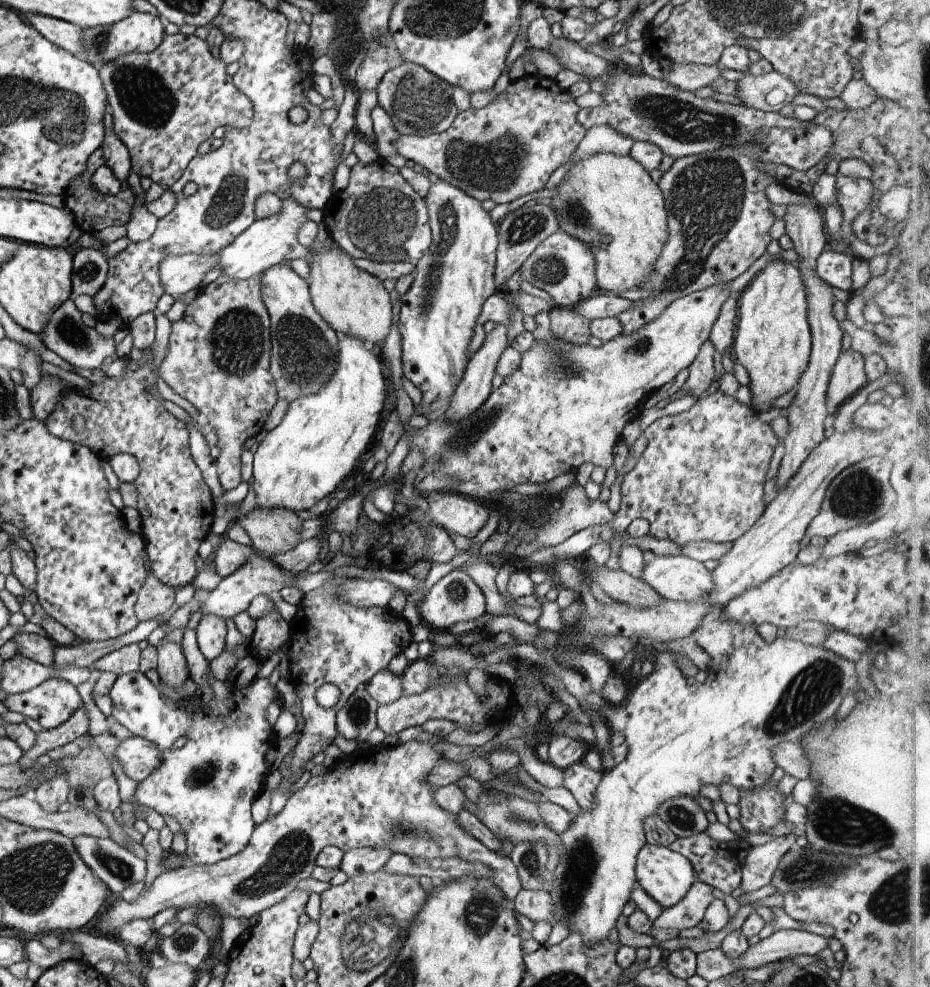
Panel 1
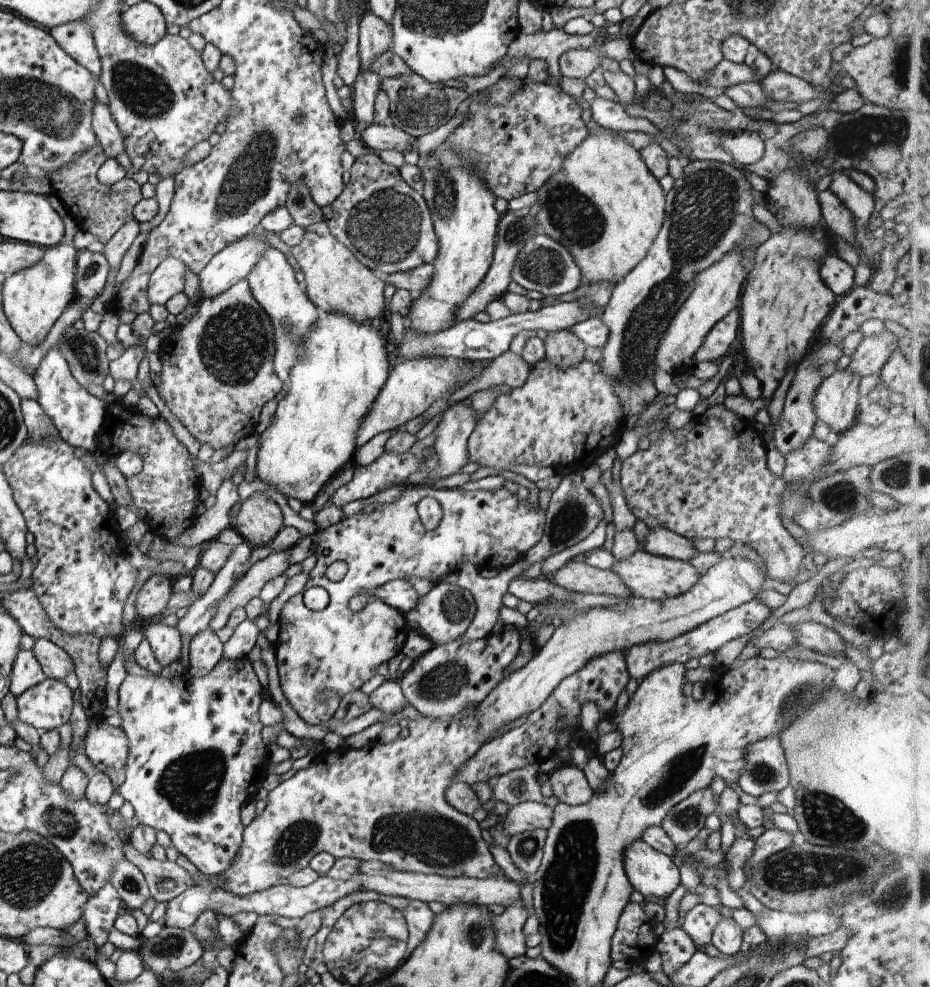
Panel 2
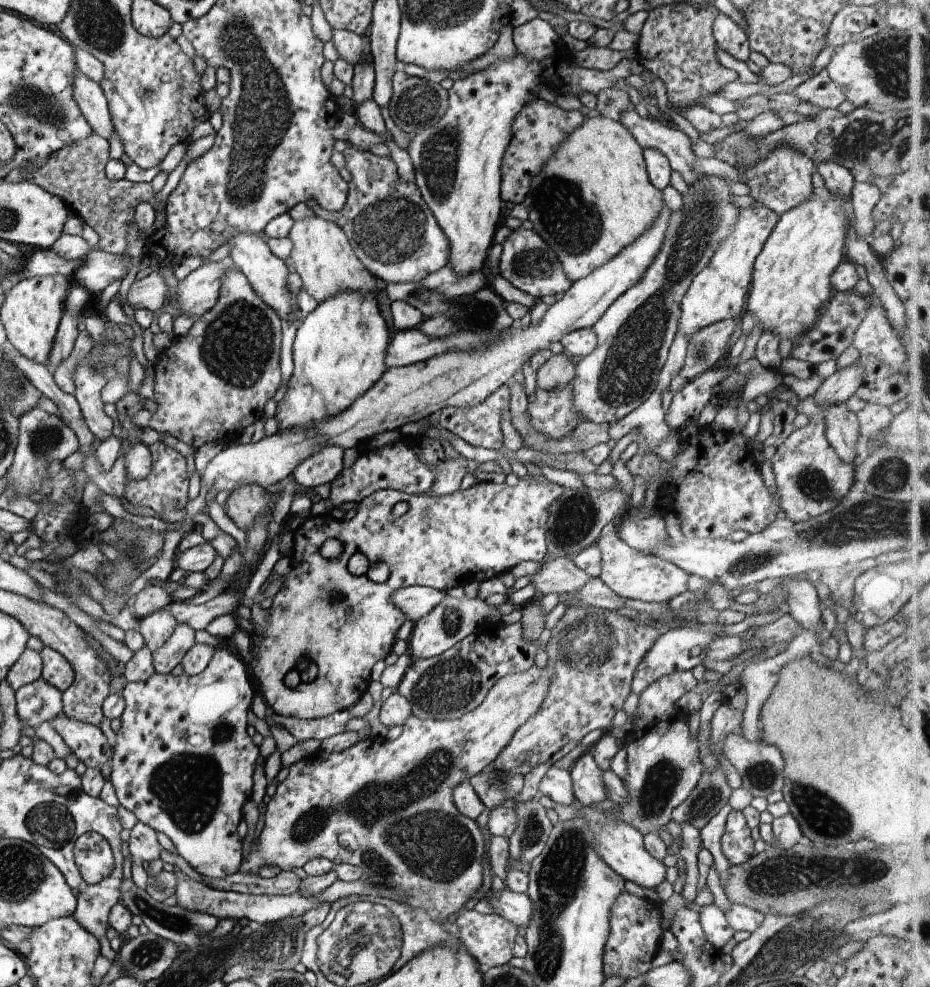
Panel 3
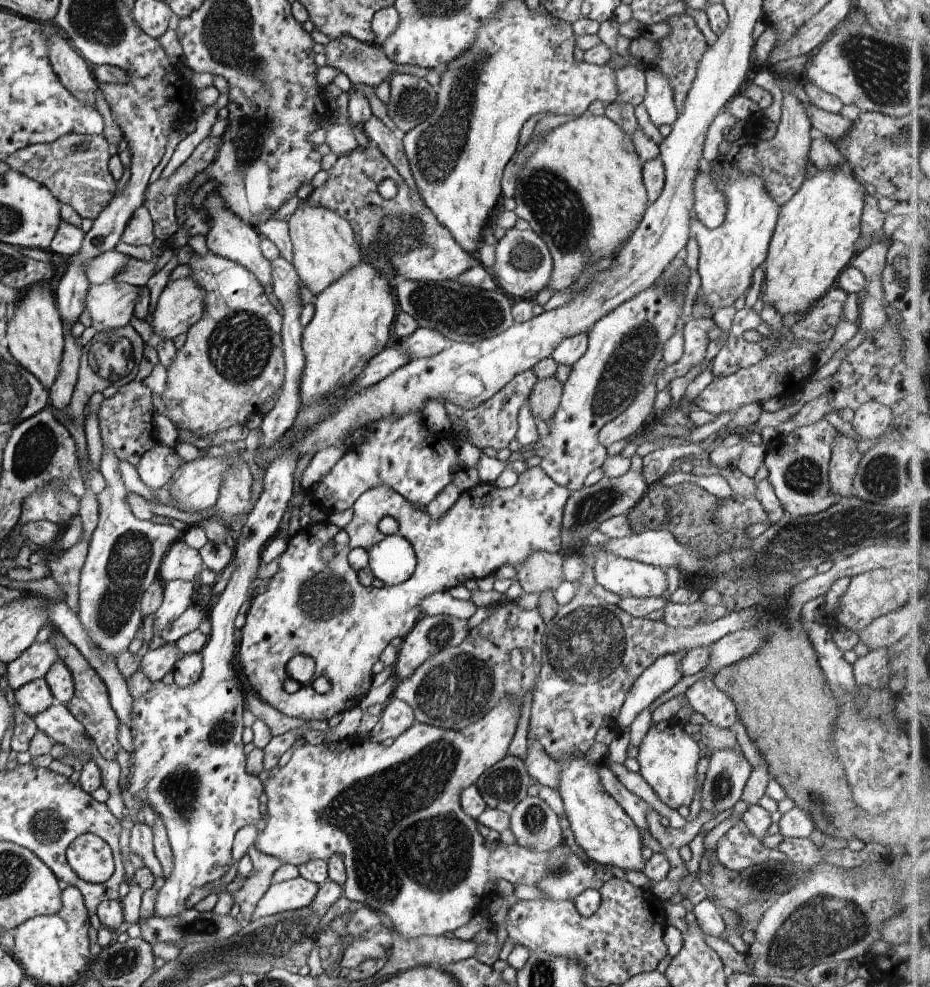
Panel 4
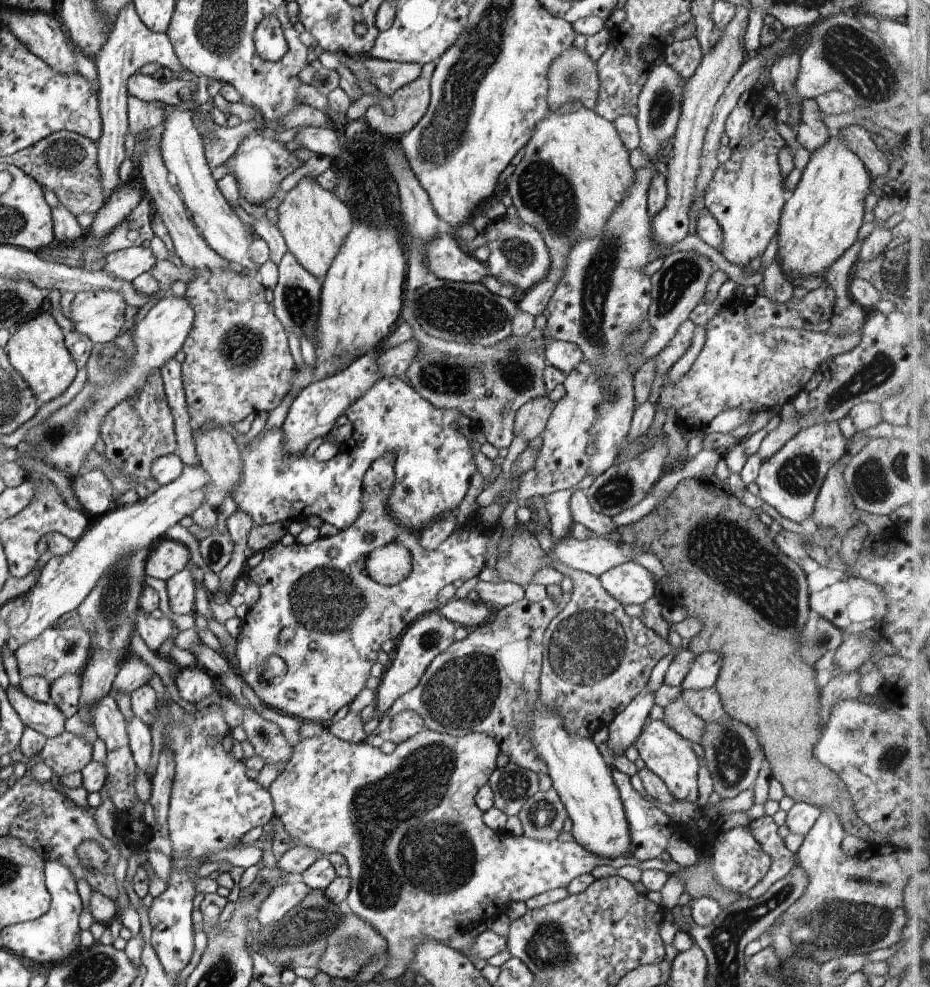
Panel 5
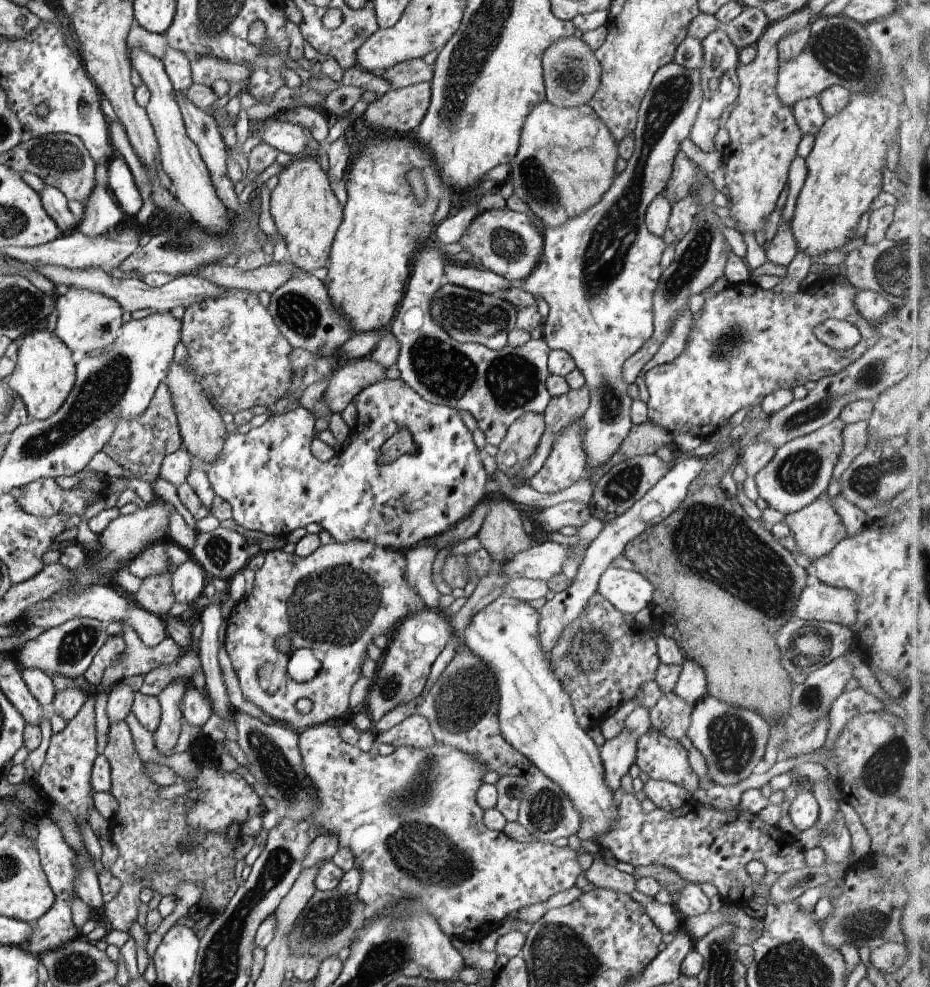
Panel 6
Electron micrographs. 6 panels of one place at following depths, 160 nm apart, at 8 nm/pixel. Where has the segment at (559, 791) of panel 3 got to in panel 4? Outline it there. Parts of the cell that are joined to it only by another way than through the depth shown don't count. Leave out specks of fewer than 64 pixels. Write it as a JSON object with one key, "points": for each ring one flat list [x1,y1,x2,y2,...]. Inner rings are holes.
{"points":[[528,738,528,750,525,760,529,776,538,780,540,785,549,786,558,791,560,784,561,764,552,760,541,745]]}

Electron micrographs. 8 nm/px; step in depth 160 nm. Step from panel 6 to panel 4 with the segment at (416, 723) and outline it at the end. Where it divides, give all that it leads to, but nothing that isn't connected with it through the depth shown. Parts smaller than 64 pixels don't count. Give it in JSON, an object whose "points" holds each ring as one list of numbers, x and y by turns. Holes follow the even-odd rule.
{"points":[[392,696,383,709,382,717,368,734,374,743,381,743,386,738,396,738,415,721,414,711,409,704]]}

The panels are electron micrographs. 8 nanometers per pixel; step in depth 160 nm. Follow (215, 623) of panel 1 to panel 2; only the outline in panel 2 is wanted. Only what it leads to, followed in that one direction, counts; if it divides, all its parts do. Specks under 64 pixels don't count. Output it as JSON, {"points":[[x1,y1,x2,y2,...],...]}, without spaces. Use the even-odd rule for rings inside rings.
{"points":[[206,629,191,638,188,675,200,678,209,675,223,660,223,643,214,629]]}

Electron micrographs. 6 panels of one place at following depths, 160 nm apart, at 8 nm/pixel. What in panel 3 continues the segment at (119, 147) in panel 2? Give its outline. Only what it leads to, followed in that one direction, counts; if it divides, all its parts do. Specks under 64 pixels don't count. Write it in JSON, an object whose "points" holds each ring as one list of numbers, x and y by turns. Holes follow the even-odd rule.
{"points":[[78,68,73,88,76,102,93,132,109,140,115,132,115,128,111,121,108,101,103,93,103,88,100,88,99,83,90,80]]}

